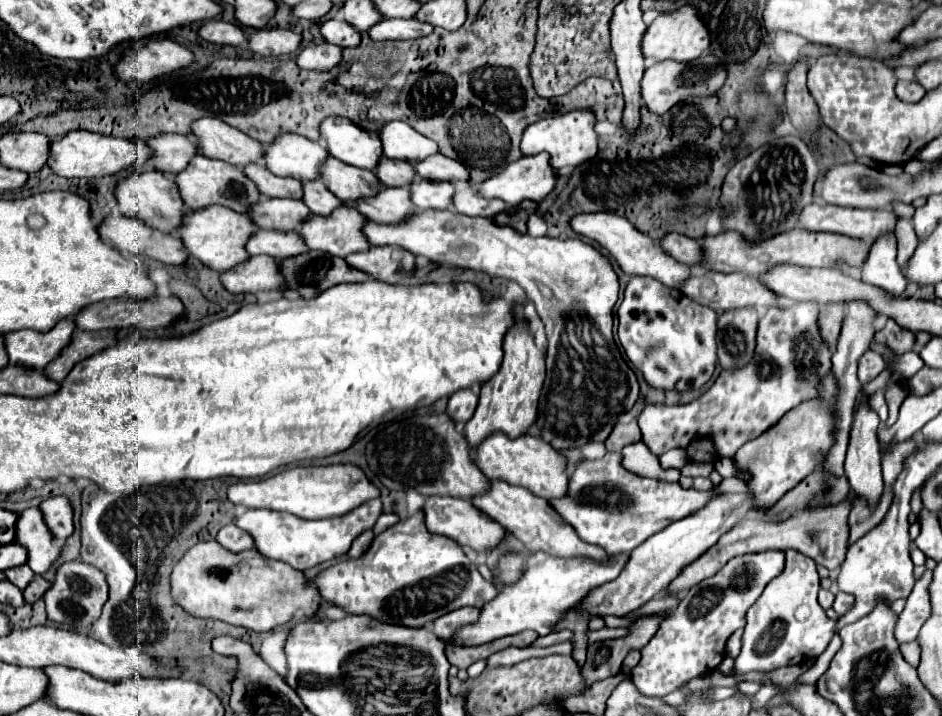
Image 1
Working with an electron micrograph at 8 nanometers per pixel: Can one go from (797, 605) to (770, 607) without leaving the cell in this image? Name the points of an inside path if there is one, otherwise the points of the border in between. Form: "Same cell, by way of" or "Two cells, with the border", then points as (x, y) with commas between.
Same cell, by way of (783, 606)

